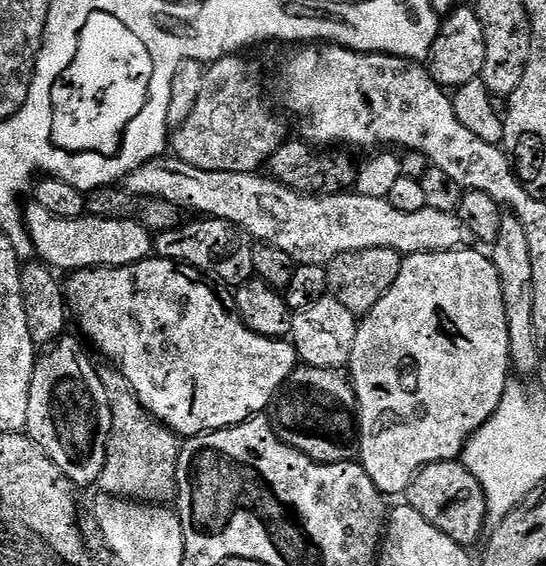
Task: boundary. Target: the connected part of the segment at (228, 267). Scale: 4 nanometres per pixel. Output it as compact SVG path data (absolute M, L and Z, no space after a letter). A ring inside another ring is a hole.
M204 216L196 221L200 222L185 221L178 228L156 234L155 253L159 257L169 258L171 262L193 266L201 274L211 276L217 283L227 284L232 288L241 286L243 282L249 282L254 276L253 239L249 238L240 227L221 218Z

